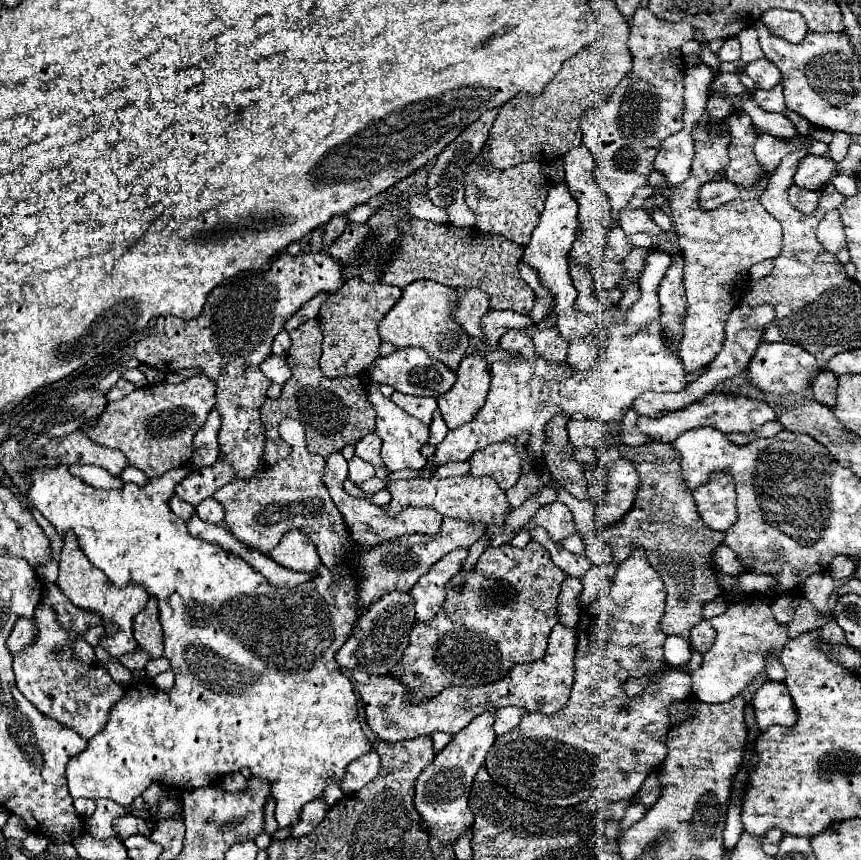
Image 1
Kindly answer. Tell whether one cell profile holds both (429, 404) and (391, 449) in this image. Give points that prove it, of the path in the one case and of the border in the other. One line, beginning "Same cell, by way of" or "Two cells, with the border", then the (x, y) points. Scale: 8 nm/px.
Two cells, with the border (390, 398), (392, 403), (401, 407), (412, 417), (422, 421), (425, 426), (429, 426)

